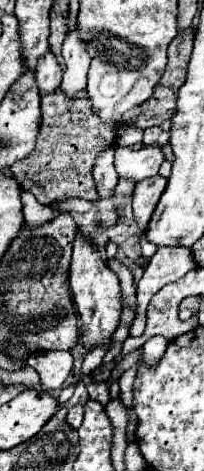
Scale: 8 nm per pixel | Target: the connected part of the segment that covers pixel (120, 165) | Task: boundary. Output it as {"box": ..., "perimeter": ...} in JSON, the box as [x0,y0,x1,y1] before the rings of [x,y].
{"box":[115,146,163,184],"perimeter":[[[143,146],[141,150],[117,148],[115,150],[115,168],[121,180],[133,180],[135,184],[151,178],[159,172],[163,154],[159,146]]]}

